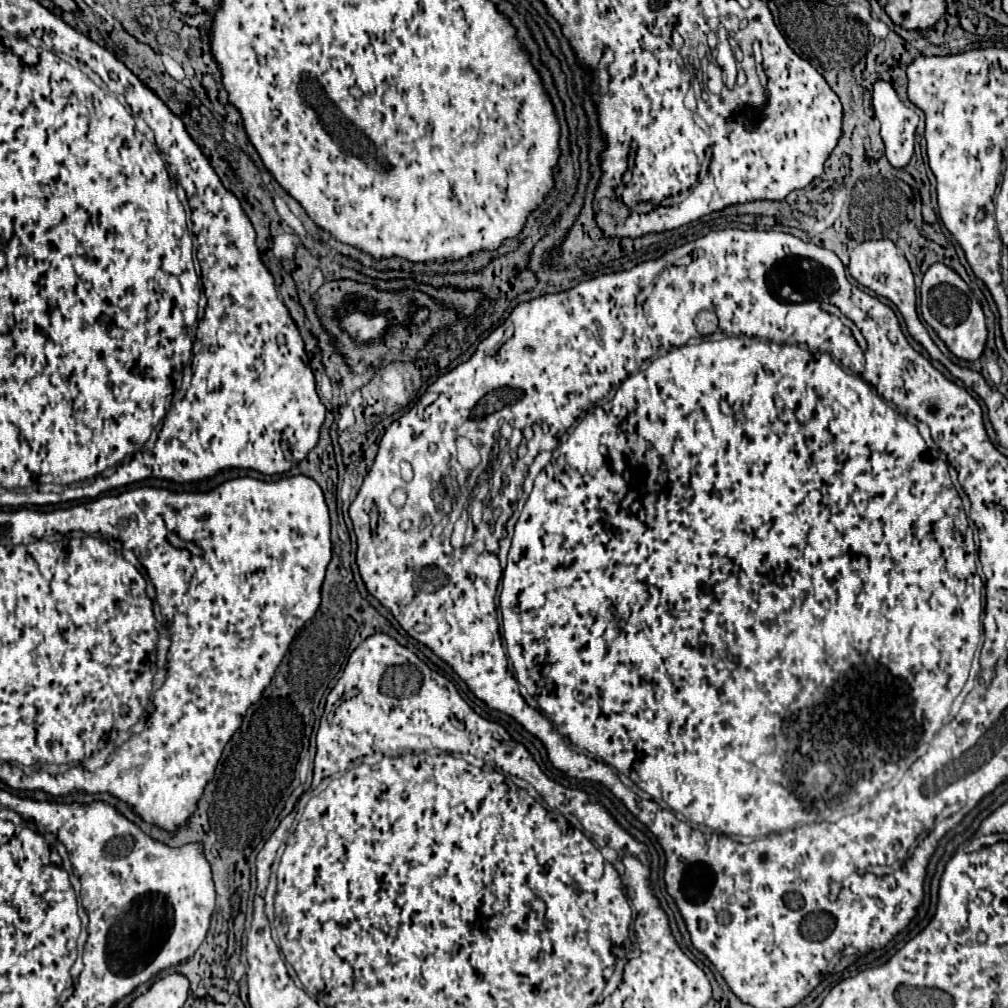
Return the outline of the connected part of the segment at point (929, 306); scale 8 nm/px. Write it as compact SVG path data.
M938 262L926 270L920 286L920 294L922 294L922 300L920 300L922 316L926 324L938 332L940 340L948 346L948 350L956 358L978 360L984 352L988 330L986 330L982 306L972 294L970 286L952 268Z

